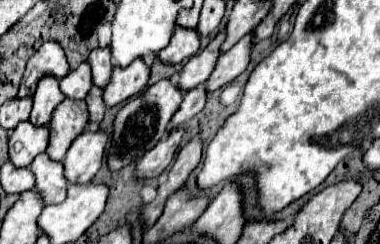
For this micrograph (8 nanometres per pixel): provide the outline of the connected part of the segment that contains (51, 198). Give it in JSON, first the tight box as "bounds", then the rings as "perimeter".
{"bounds":[31,152,69,204],"perimeter":[[[45,152],[39,154],[33,162],[31,162],[31,170],[37,178],[35,182],[35,188],[43,194],[43,200],[45,204],[53,202],[63,202],[65,196],[67,196],[67,186],[69,182],[65,182],[65,168],[63,168],[63,162],[55,162],[51,160]]]}

